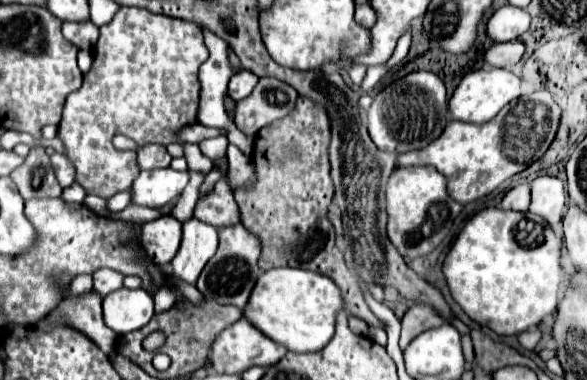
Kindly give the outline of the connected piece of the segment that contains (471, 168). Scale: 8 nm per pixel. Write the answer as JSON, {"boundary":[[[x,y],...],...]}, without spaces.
{"boundary":[[[506,105],[494,119],[490,119],[488,123],[482,123],[482,125],[450,121],[446,125],[446,131],[434,143],[430,143],[430,147],[424,147],[422,151],[398,155],[398,165],[400,167],[434,165],[442,175],[446,175],[450,197],[462,205],[476,201],[480,197],[486,197],[500,183],[504,183],[512,175],[526,169],[526,163],[516,163],[510,157],[506,157],[502,151],[502,139],[504,139],[502,127],[504,127],[504,117],[508,115],[510,109],[512,107]]]}

